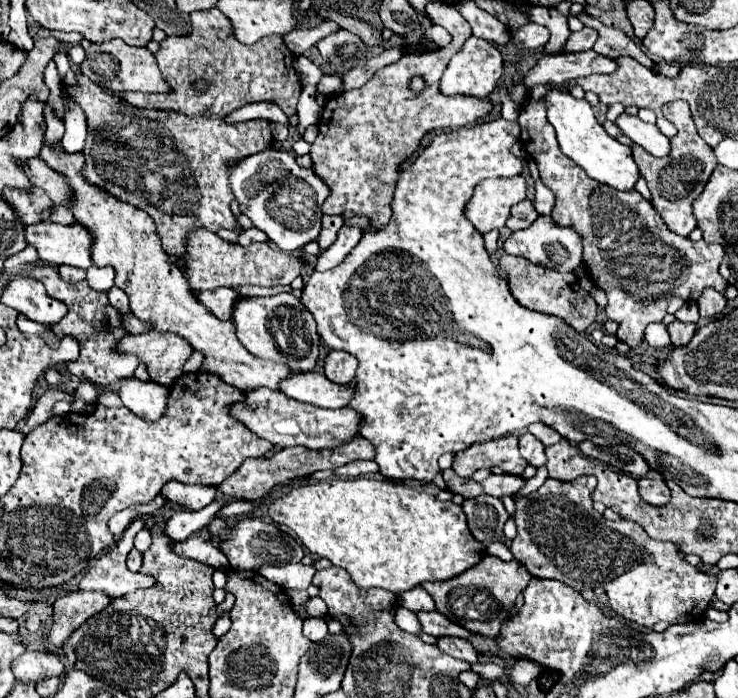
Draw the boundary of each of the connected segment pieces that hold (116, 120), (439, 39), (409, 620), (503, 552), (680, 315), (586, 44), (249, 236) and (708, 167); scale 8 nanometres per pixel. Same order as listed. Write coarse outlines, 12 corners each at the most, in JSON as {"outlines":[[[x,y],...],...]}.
{"outlines":[[[82,75],[88,181],[144,209],[170,257],[236,225],[224,163],[266,119],[136,107]],[[432,25],[424,31],[422,39],[444,47],[450,43],[446,29]],[[398,609],[396,621],[398,627],[420,635],[420,625],[418,615],[414,611]],[[504,541],[488,543],[486,553],[498,555],[504,561],[512,559],[512,553]],[[684,303],[674,317],[684,323],[700,323],[698,305]],[[584,27],[570,35],[566,53],[588,51],[598,31]],[[256,227],[242,231],[240,245],[264,243],[266,233]],[[686,101],[666,103],[670,155],[632,147],[670,231],[696,229],[692,203],[718,159]]]}

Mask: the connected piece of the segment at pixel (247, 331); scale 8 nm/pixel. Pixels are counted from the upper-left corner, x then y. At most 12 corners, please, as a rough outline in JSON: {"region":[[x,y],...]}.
{"region":[[292,293],[246,297],[236,335],[258,359],[316,369],[320,337]]}

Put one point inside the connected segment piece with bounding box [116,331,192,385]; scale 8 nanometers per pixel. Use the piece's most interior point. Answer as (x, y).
(163, 354)

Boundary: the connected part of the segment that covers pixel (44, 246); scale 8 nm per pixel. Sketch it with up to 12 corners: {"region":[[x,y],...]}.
{"region":[[74,223],[26,227],[26,243],[50,265],[88,269],[92,236]]}

